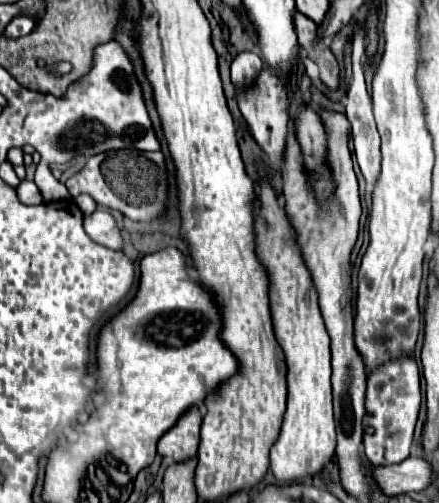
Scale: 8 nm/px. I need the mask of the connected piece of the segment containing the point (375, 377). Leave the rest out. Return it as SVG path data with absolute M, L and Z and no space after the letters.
M414 357L384 363L376 373L368 375L366 417L364 417L364 453L376 467L402 463L412 445L414 425L420 409L420 373Z

